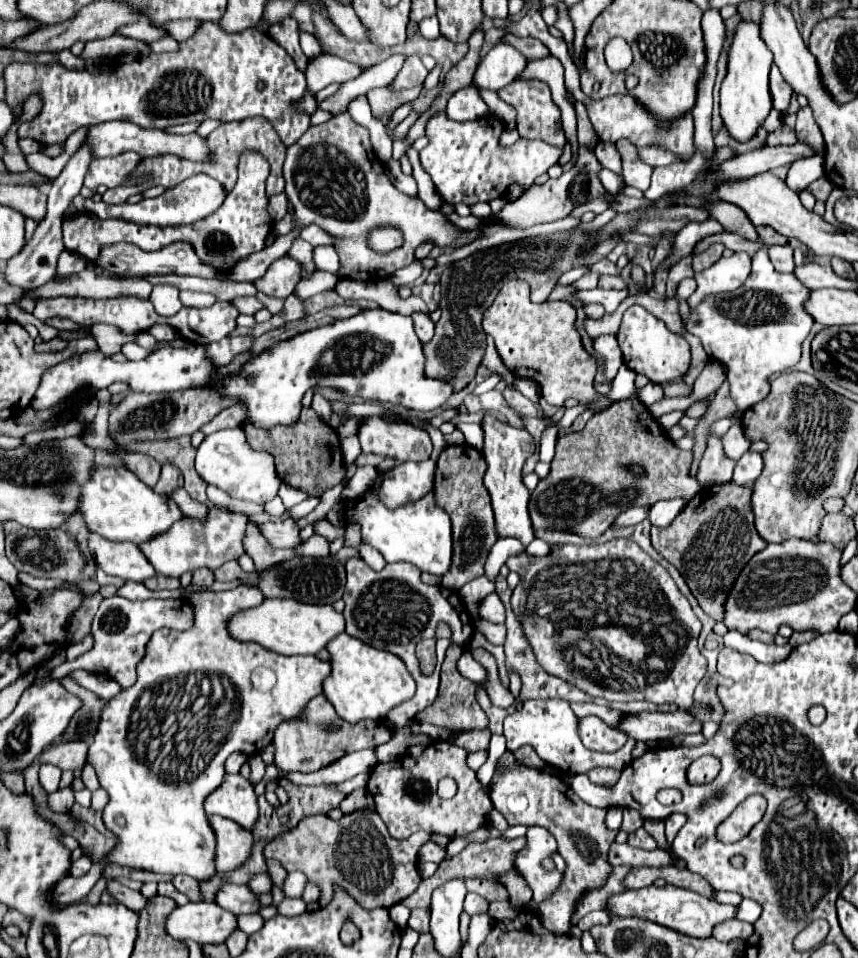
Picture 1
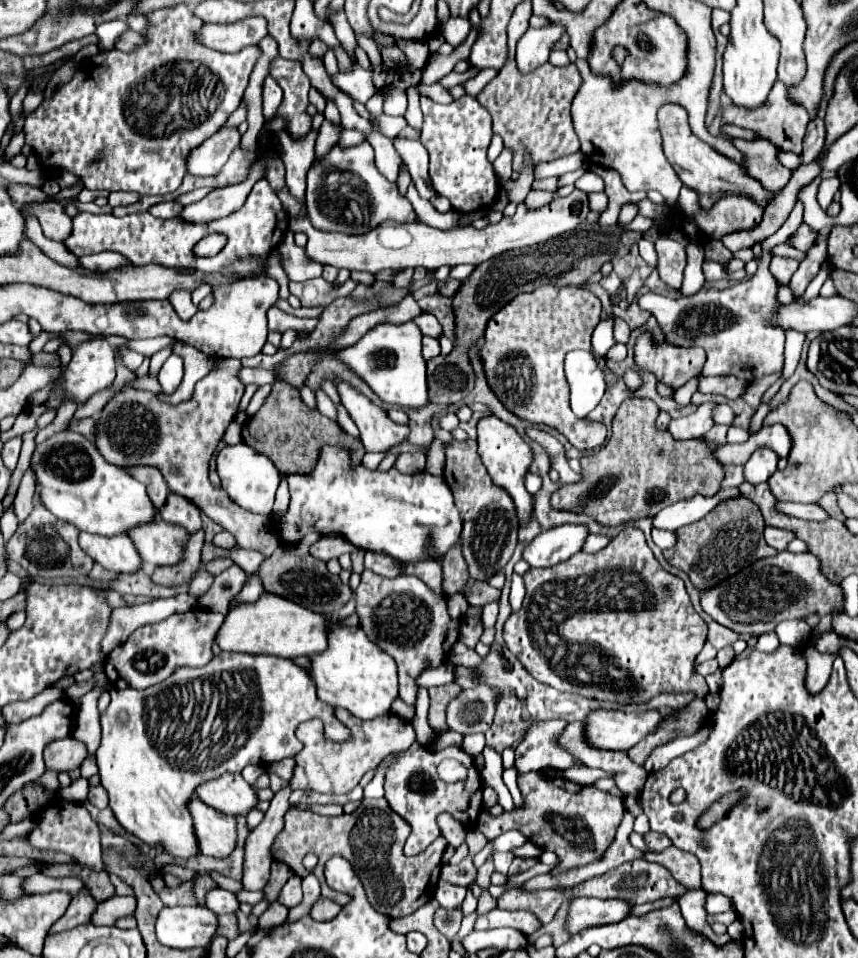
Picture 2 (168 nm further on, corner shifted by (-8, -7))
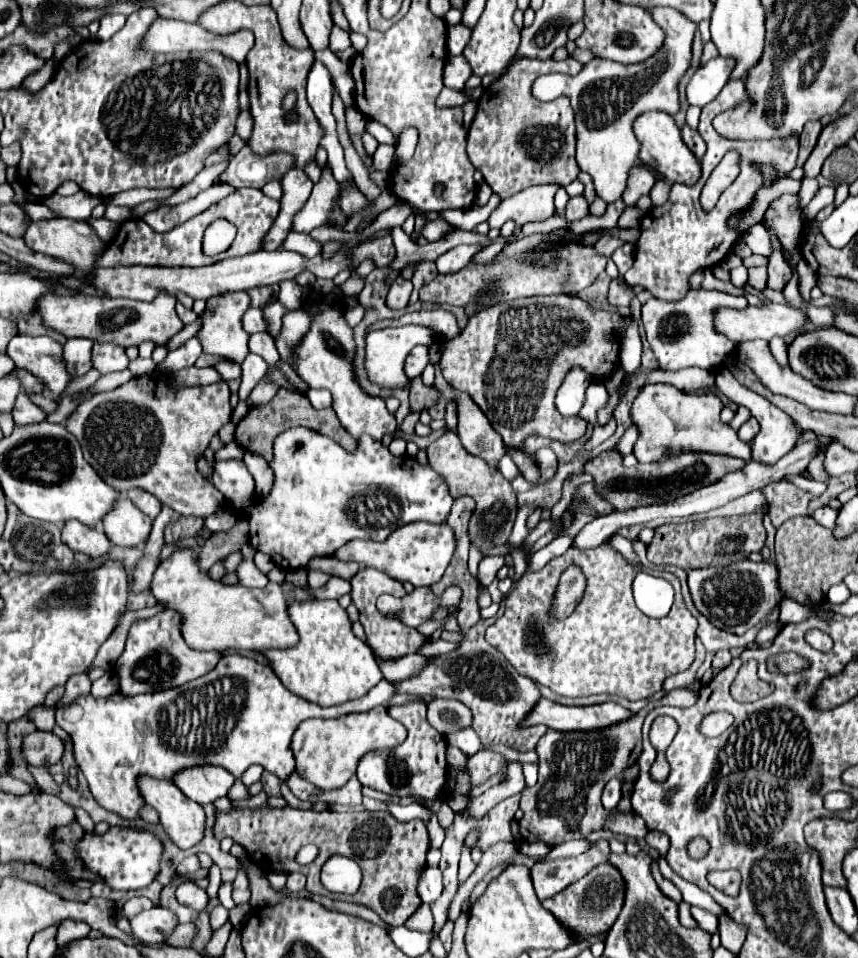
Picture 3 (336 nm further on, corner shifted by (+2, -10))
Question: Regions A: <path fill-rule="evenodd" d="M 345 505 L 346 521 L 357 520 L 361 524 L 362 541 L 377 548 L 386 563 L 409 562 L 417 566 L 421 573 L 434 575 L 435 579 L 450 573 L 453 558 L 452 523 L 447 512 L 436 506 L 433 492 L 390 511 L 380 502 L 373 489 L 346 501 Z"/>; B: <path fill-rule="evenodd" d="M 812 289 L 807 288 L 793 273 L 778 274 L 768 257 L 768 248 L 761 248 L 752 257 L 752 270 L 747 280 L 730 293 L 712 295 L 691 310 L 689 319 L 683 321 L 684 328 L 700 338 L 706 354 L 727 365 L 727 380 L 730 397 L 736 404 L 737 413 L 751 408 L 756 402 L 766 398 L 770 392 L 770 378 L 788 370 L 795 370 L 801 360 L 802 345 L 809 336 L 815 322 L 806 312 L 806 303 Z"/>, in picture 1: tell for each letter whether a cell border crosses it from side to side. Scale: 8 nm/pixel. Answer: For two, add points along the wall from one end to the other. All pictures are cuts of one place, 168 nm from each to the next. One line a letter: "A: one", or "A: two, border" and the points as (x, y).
A: one
B: one

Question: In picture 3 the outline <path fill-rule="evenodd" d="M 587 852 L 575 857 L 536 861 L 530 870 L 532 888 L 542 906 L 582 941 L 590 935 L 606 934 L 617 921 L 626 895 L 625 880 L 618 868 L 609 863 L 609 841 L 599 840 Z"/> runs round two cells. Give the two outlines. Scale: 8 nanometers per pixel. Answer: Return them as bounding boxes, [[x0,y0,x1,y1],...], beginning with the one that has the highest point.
[[530,839,612,901],[542,863,626,941]]

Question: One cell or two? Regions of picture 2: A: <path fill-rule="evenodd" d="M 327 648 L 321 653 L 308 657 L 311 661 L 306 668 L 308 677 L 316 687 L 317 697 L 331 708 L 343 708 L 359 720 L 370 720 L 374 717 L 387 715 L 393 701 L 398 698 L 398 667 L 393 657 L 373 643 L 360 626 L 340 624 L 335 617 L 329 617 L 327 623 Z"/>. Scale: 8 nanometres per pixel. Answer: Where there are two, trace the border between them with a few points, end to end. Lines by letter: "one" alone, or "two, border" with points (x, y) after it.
A: one

